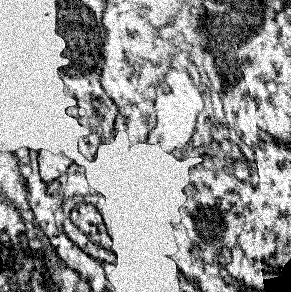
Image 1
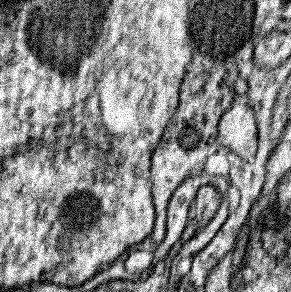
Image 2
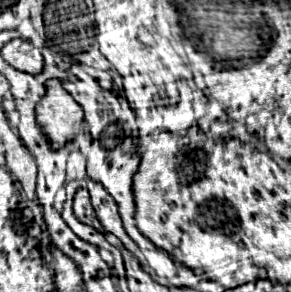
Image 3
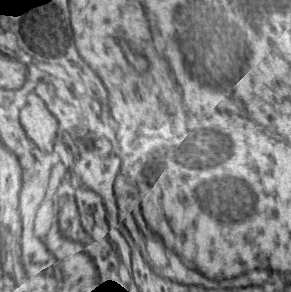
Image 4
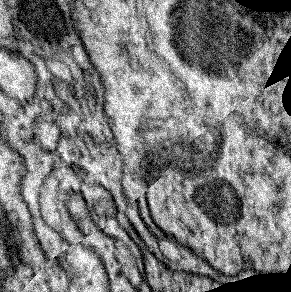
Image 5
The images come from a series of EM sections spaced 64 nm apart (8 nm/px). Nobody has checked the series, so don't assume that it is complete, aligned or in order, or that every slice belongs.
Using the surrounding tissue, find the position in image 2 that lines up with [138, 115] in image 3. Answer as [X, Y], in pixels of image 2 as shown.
[164, 116]

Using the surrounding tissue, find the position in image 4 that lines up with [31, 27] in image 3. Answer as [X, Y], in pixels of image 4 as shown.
[6, 34]

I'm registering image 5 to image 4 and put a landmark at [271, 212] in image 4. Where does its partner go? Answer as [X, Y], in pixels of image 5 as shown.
[253, 216]

